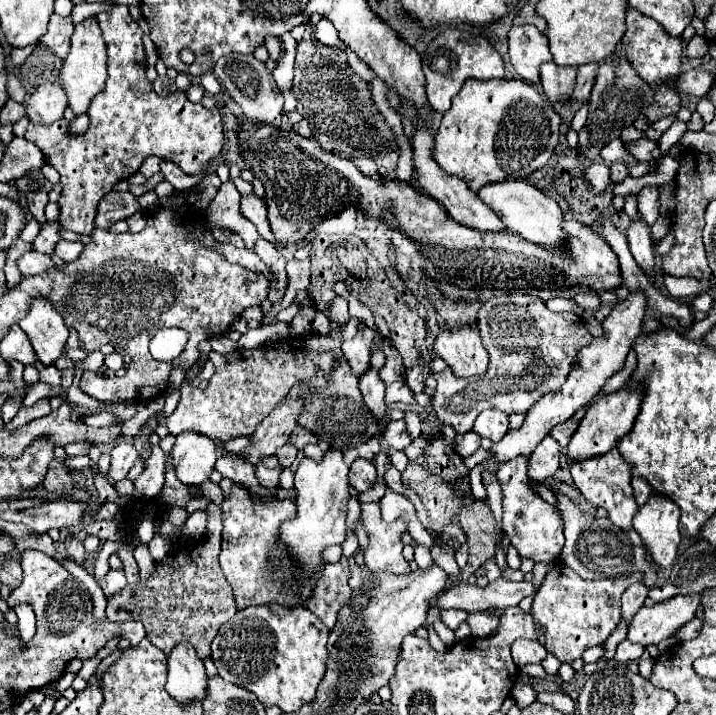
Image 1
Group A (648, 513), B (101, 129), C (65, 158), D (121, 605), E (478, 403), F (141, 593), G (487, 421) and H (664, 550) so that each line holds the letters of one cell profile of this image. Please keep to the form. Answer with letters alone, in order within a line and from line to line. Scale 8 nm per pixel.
A H
B C
D F
E
G

